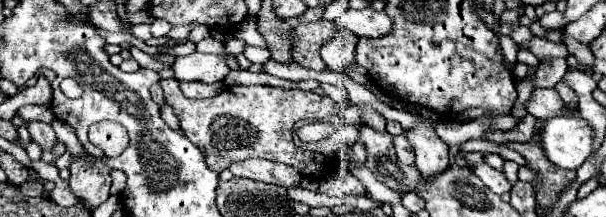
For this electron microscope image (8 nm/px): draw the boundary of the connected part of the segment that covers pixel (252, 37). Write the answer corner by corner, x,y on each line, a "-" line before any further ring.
247,16
247,20
243,20
243,24
239,24
239,28
235,28
233,36
245,40
247,44
253,44
253,46
261,46
261,48
265,48
265,40
263,40
263,36
257,32
255,18
251,18
251,16

